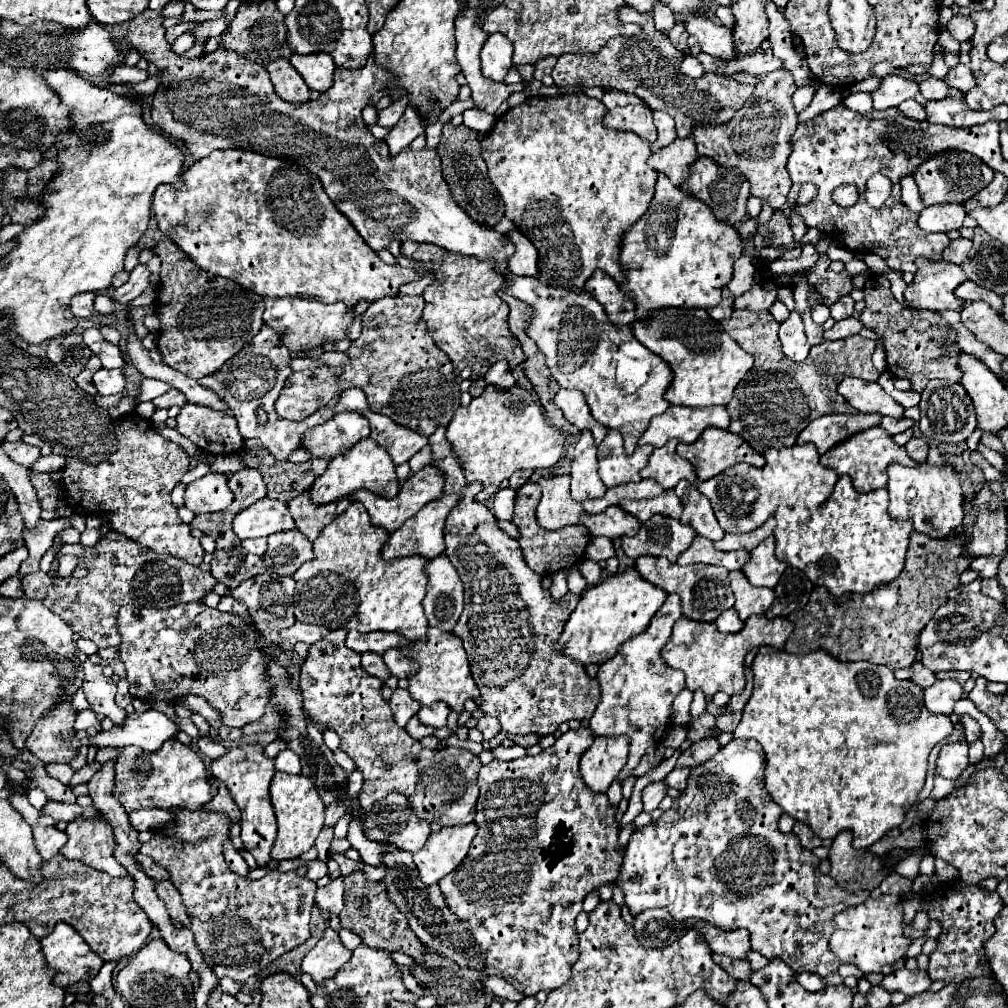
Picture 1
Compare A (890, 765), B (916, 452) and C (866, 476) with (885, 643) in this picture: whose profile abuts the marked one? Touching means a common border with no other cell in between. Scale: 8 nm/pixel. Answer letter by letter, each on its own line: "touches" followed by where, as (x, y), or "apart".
A: touches (840, 659)
B: apart
C: apart

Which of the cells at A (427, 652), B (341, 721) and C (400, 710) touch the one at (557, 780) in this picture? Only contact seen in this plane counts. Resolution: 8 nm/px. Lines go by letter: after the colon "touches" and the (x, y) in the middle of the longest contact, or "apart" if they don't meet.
A: apart
B: touches (478, 795)
C: apart

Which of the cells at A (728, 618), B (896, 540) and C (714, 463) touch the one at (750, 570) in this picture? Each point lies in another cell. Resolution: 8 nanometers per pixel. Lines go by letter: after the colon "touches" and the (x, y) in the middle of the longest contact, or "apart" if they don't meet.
A: apart
B: touches (776, 555)
C: apart

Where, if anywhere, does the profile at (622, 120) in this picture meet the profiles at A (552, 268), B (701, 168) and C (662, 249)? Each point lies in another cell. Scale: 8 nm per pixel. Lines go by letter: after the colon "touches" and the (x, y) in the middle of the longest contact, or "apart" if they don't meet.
A: touches (623, 130)
B: apart
C: apart

